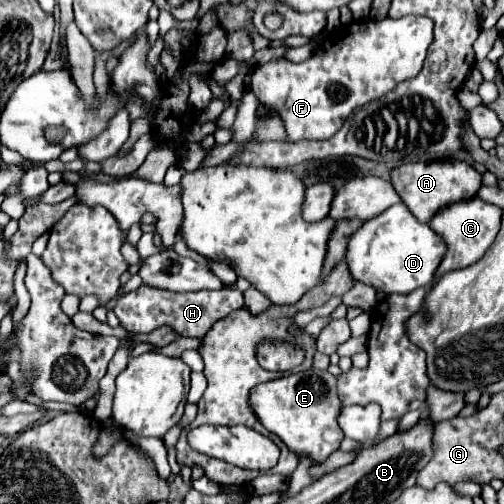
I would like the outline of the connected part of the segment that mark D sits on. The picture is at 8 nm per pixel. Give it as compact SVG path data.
M397 203L379 217L373 217L373 221L365 221L359 231L353 233L345 261L355 279L375 285L377 291L411 293L417 287L433 283L445 251L445 241L429 225L419 223L403 203Z

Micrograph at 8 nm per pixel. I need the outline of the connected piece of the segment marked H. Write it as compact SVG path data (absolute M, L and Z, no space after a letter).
M141 283L139 289L123 295L123 299L119 299L113 311L127 331L149 333L155 327L169 325L183 337L205 337L205 333L213 327L213 323L217 323L219 319L227 317L231 311L241 307L243 307L243 295L237 289L223 289L223 291L203 289L195 293L173 293Z

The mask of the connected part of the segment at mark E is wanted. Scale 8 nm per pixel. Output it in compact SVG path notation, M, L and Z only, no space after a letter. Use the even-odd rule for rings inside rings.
M307 369L291 373L273 381L265 381L251 389L249 405L259 423L283 439L293 453L307 453L315 461L325 461L343 441L343 431L335 425L335 417L341 409L337 399L337 377L329 371Z

